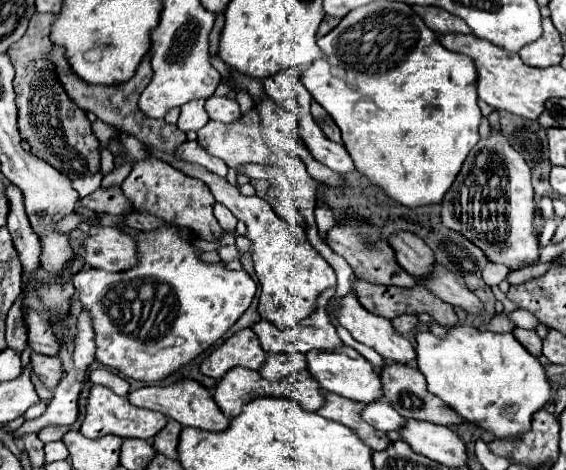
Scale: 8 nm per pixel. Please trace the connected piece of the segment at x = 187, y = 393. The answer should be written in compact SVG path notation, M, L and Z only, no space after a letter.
M179 379L171 385L149 385L149 387L131 389L127 399L129 399L129 403L133 403L137 407L161 411L163 415L169 415L175 421L179 421L183 427L197 427L197 429L205 429L205 431L221 431L229 425L229 419L217 409L211 393L195 379Z

